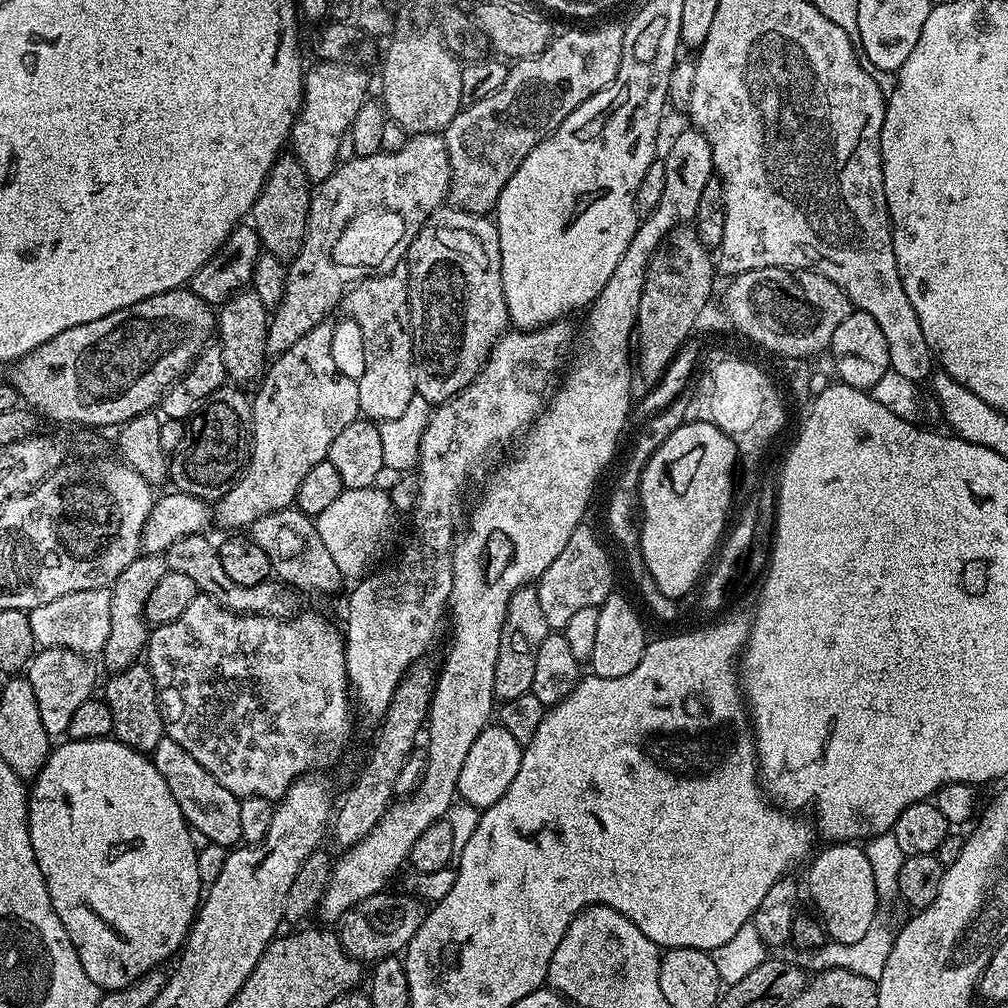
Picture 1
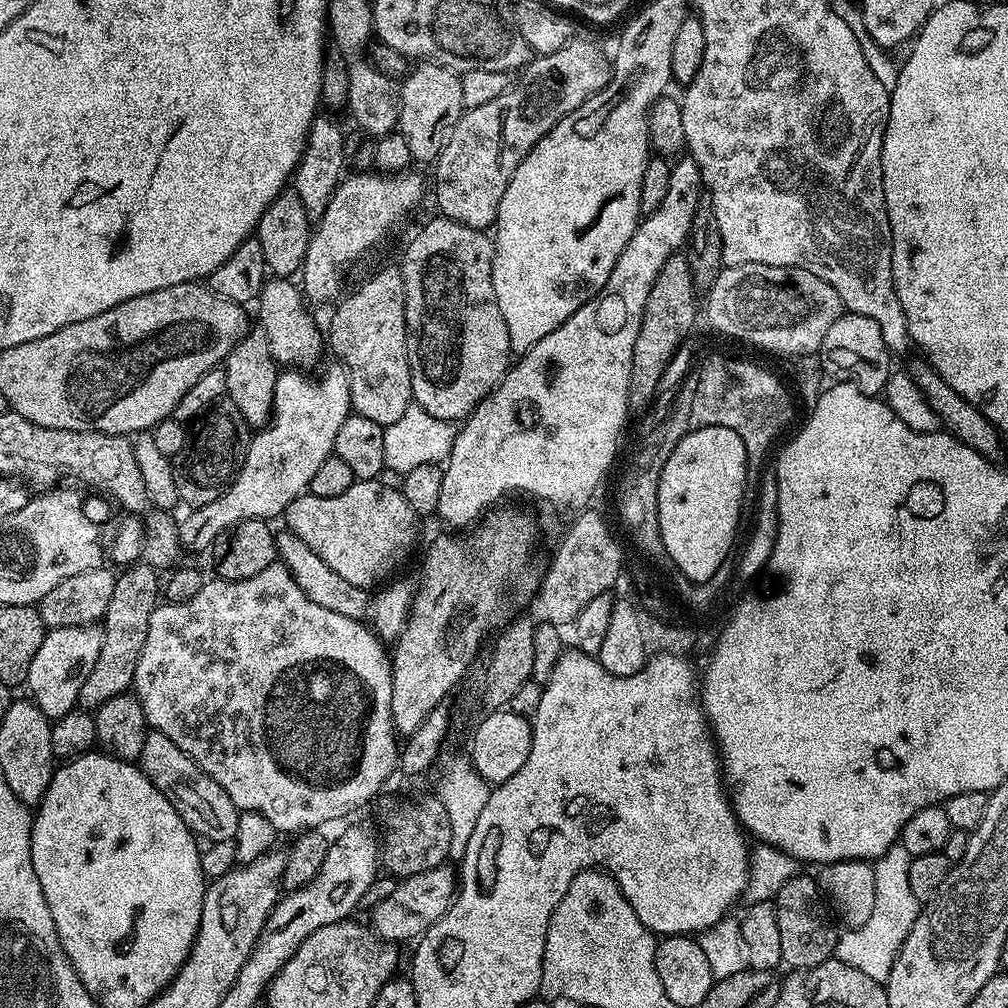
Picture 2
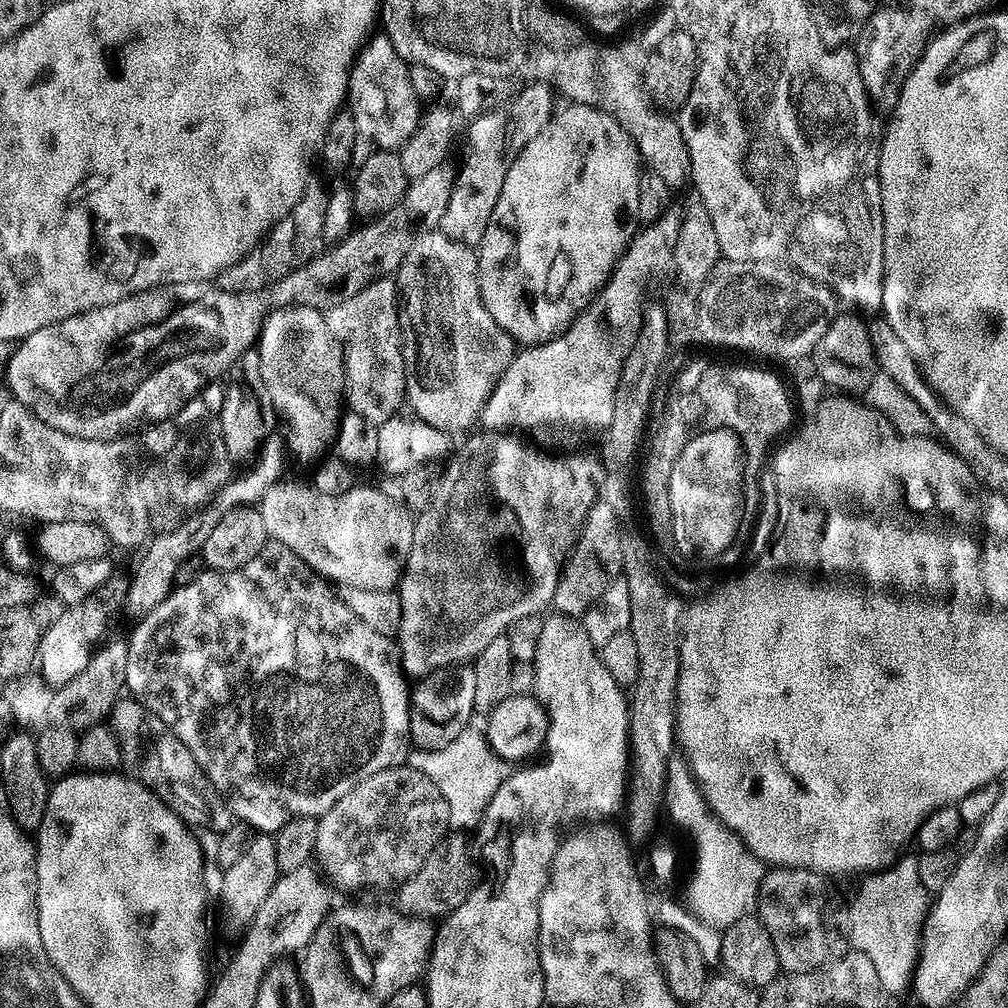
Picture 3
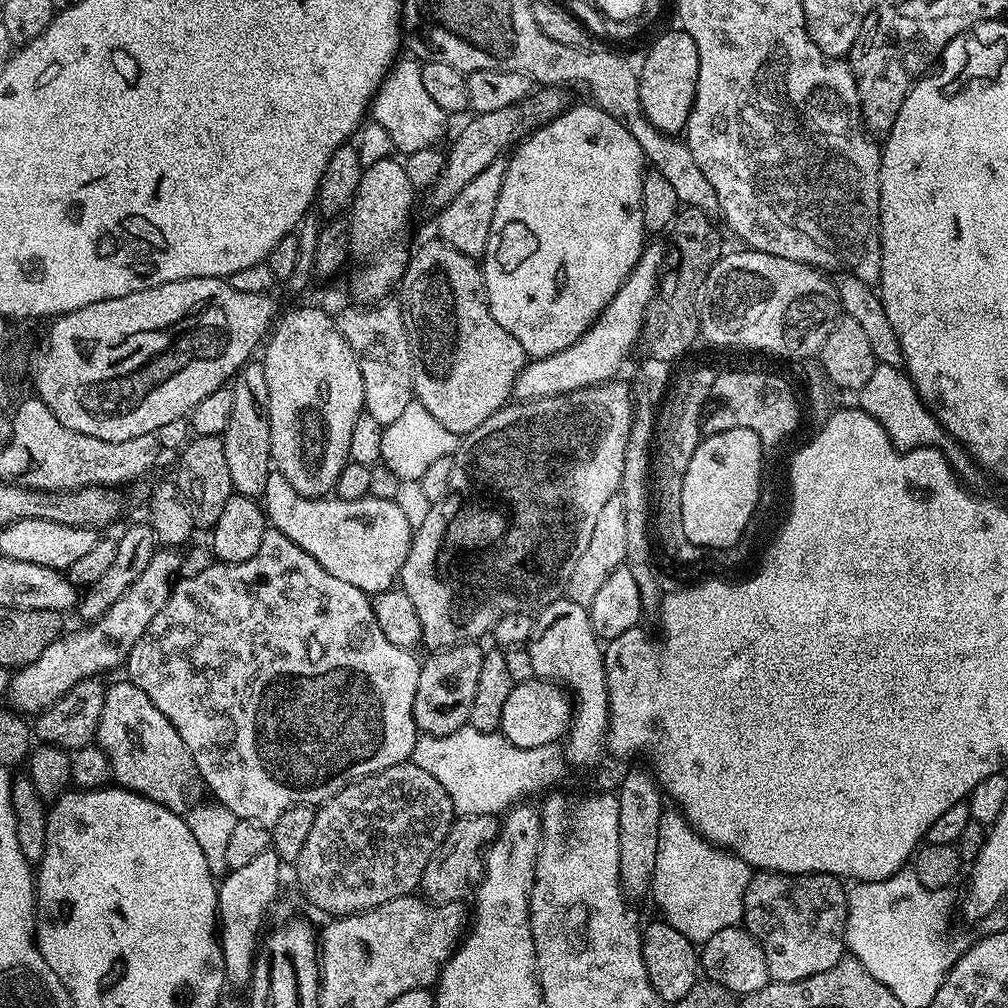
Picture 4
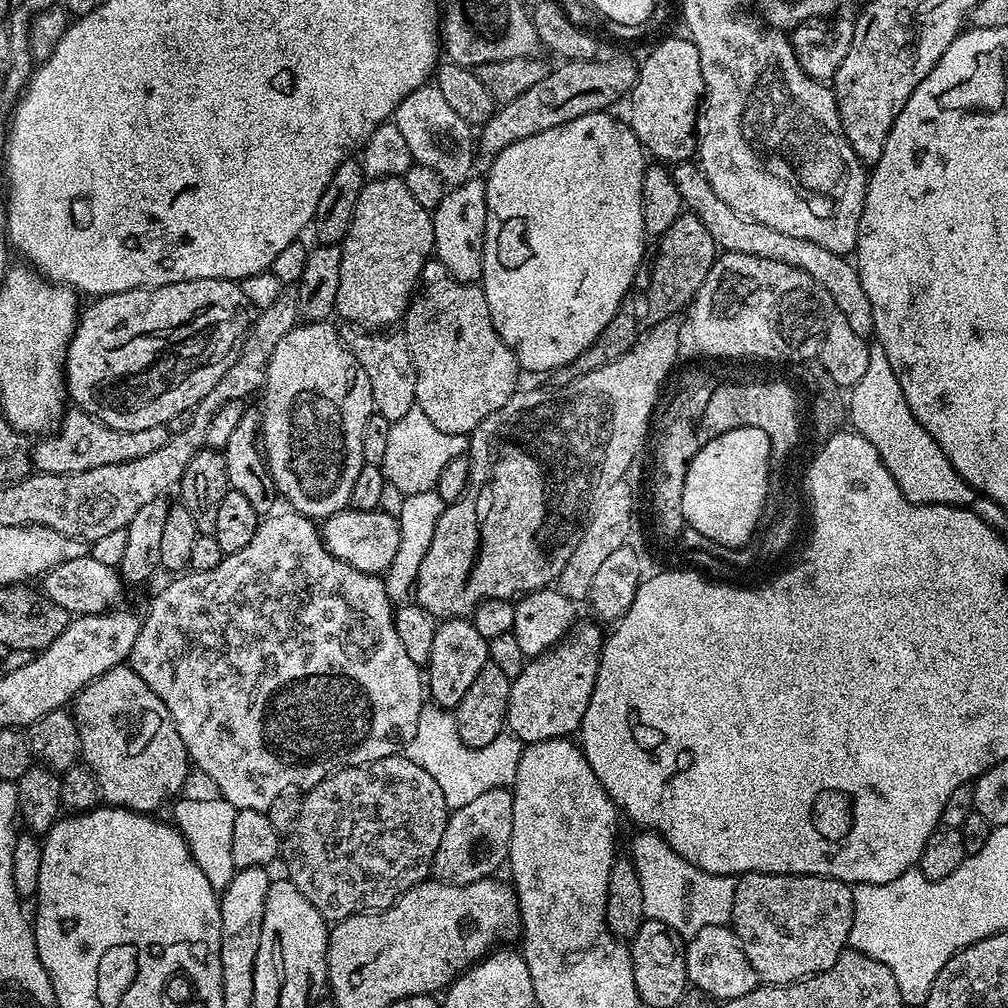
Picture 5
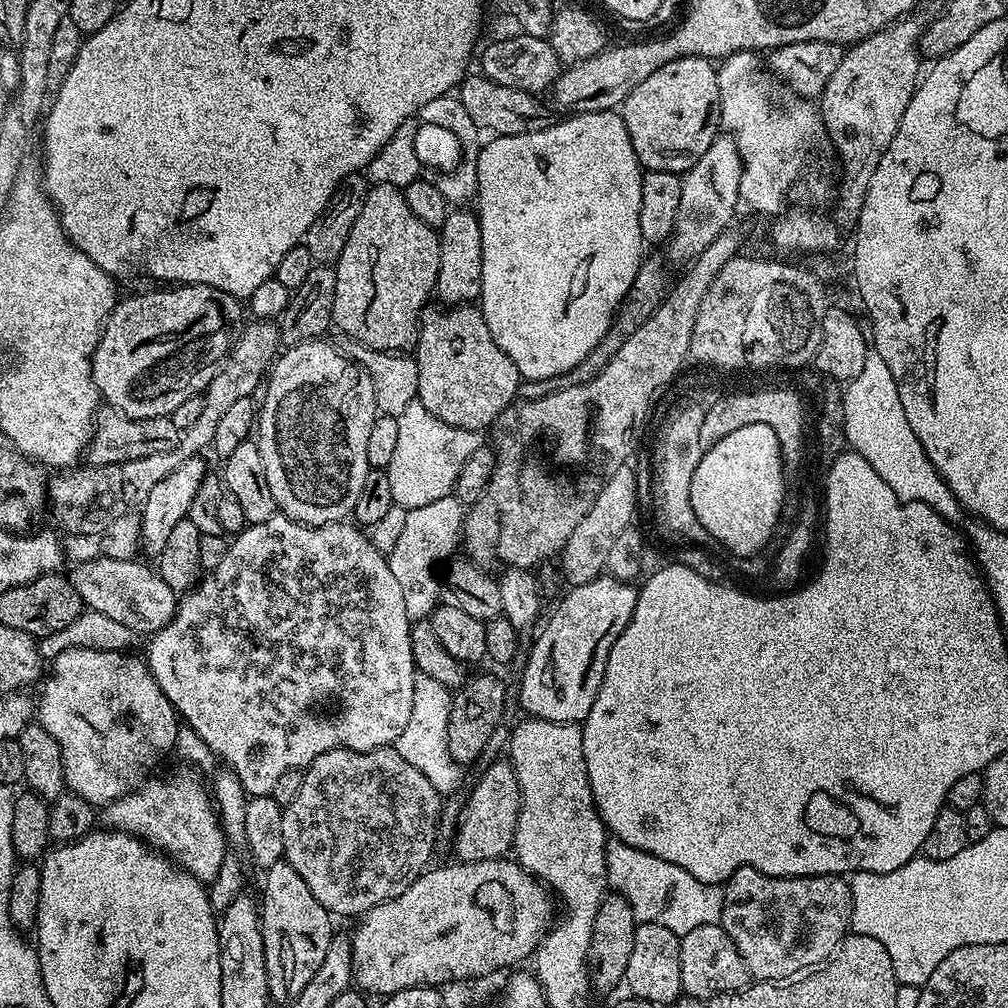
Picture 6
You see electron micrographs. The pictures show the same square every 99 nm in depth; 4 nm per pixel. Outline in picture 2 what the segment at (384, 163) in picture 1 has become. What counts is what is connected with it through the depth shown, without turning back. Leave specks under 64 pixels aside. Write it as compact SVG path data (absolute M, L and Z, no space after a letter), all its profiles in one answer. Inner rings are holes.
M360 170L355 173L357 176L341 179L322 218L312 228L306 250L302 295L309 305L331 305L341 295L344 264L352 264L370 248L378 247L423 202L424 180L412 171L385 174L379 170Z

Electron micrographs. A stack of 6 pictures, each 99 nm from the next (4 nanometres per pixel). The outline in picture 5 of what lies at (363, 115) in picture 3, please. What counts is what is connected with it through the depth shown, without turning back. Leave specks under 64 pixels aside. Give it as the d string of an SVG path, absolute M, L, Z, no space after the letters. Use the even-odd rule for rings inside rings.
M435 83L424 84L418 90L406 94L394 113L395 123L401 126L408 124L452 124L448 128L448 136L452 139L453 148L439 148L432 136L424 132L411 133L408 136L408 149L413 161L418 164L430 166L430 170L438 170L438 174L444 180L445 185L455 186L463 184L473 175L472 172L472 148L474 152L474 132L469 125L463 123L454 114L454 106L442 98L442 90L436 88Z

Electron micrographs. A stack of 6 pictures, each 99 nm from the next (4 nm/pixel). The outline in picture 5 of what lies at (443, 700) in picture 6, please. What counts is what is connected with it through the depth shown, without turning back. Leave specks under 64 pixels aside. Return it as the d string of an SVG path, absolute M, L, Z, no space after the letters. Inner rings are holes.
M425 706L418 714L418 730L414 730L414 738L406 745L406 755L414 766L422 766L438 786L442 786L442 794L446 798L446 806L449 810L455 810L466 806L466 802L474 802L481 794L486 794L486 790L495 788L508 788L516 780L518 774L518 762L522 758L525 745L516 736L505 734L494 738L494 742L486 742L486 746L481 748L471 748L462 742L458 736L458 726L455 715L449 709L439 706Z

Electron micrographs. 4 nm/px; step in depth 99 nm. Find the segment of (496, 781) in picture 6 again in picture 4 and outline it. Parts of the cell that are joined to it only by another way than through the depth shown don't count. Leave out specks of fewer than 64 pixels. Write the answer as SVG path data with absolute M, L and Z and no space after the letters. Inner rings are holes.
M492 814L482 816L460 816L441 842L440 848L426 862L426 870L420 879L420 888L425 897L436 902L456 902L468 891L475 889L484 878L486 859L484 847L501 835L502 824Z

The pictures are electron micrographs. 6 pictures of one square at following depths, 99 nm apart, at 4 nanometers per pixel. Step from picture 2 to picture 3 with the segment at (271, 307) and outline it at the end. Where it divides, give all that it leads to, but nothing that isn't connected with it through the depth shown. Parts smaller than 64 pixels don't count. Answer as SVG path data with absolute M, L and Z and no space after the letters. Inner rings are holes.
M287 304L285 308L274 309L264 319L258 351L262 358L262 378L270 390L270 398L274 402L277 413L281 417L286 416L292 426L292 442L297 452L304 460L315 461L323 457L335 441L344 395L344 351L338 338L330 334L330 326L326 326L324 312L318 308L297 304Z

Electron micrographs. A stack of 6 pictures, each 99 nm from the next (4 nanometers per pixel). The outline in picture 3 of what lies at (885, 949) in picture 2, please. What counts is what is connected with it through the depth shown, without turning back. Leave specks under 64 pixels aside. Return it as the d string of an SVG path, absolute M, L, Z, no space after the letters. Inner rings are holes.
M901 855L896 863L882 868L867 877L864 889L860 892L860 901L852 908L852 929L846 932L847 939L855 951L866 954L870 958L882 986L894 994L900 994L911 983L916 968L916 957L920 954L920 932L924 929L924 919L928 917L930 893L922 886L918 878L918 859L915 855Z

